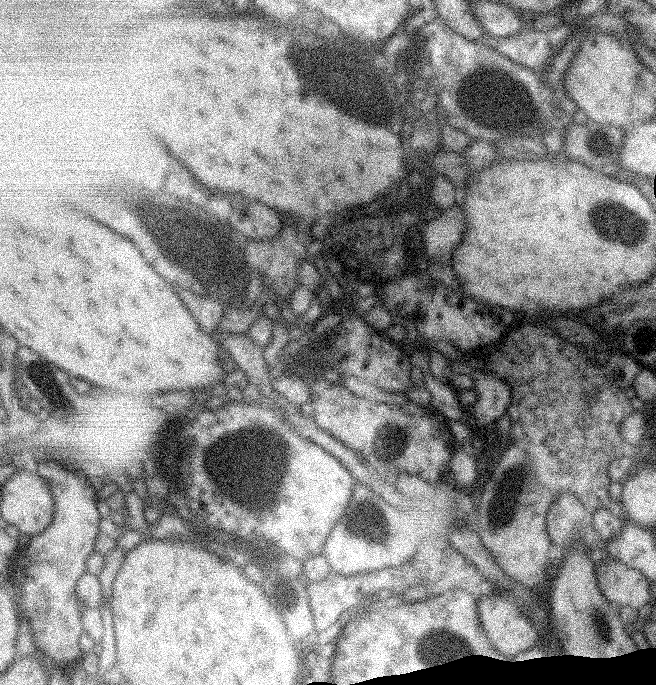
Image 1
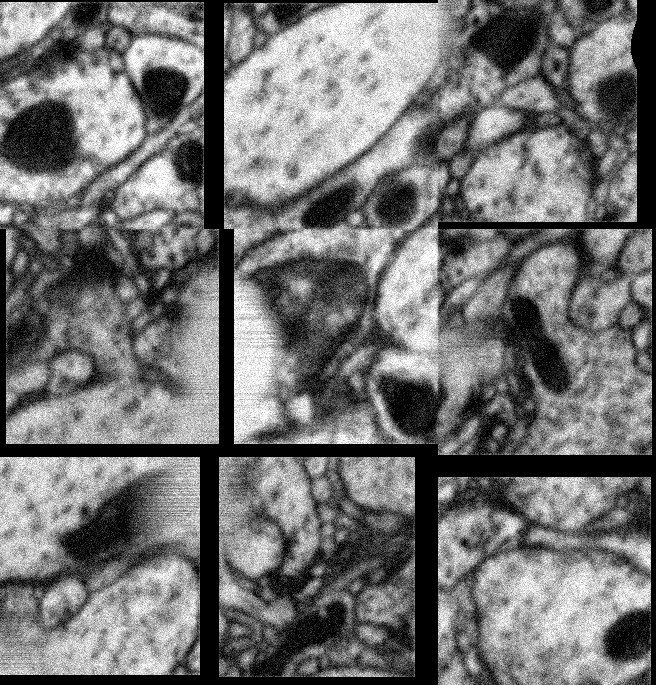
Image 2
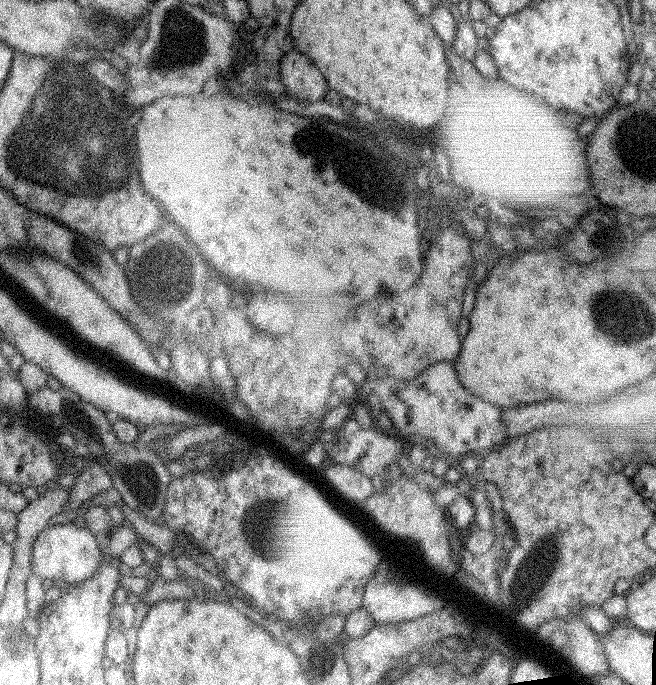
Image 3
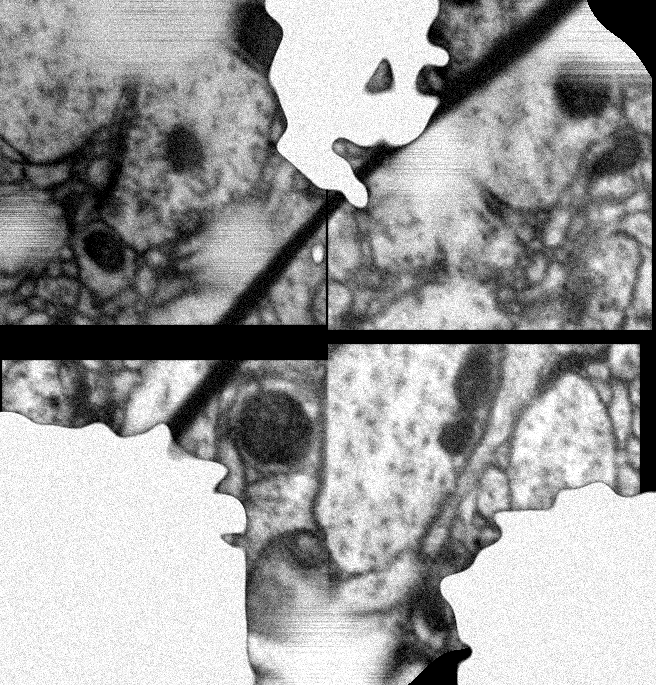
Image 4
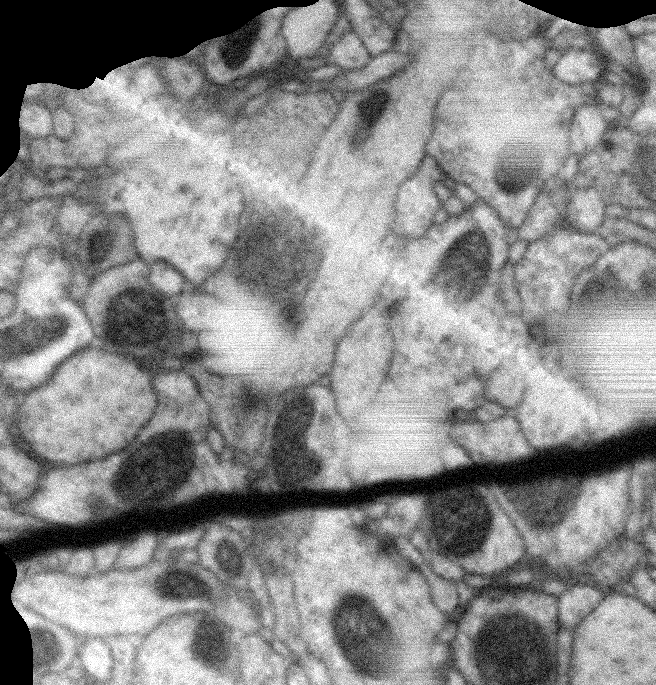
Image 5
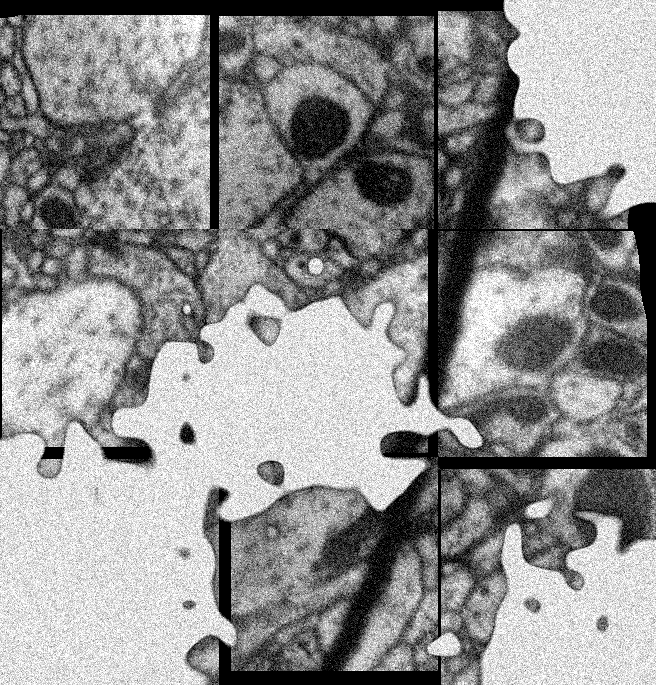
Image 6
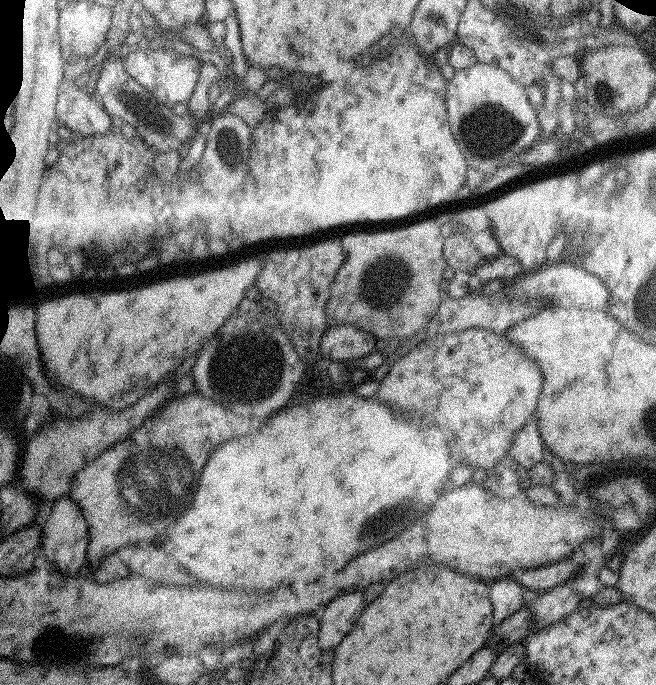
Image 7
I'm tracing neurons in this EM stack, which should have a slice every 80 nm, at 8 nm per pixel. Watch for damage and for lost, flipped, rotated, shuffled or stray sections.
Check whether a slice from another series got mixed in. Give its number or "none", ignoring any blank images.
5

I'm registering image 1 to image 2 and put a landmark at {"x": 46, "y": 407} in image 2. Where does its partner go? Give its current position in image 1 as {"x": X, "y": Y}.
{"x": 231, "y": 183}

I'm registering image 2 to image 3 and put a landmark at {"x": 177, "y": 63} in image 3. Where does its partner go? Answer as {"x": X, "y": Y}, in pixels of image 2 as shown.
{"x": 408, "y": 387}

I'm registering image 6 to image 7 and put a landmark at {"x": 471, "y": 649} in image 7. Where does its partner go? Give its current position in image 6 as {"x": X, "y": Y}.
{"x": 413, "y": 605}

